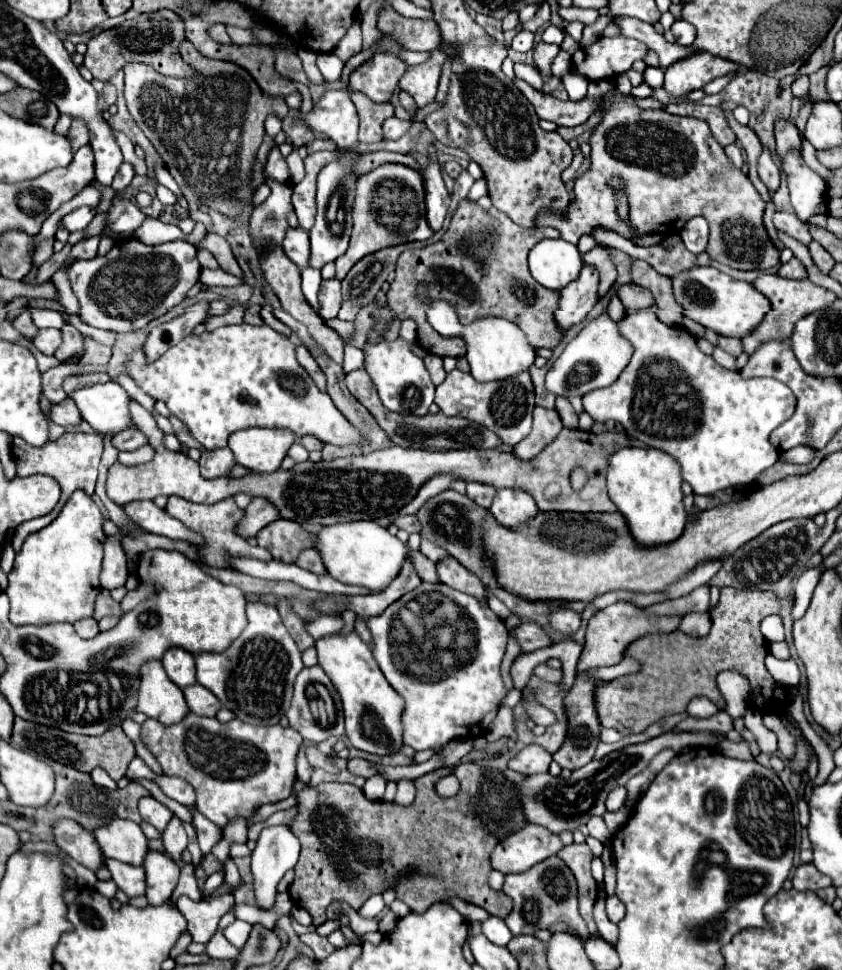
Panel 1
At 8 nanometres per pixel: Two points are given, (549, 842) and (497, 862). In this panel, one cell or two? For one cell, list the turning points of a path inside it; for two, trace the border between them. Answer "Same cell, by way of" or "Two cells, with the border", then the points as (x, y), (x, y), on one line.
Same cell, by way of (524, 859)

